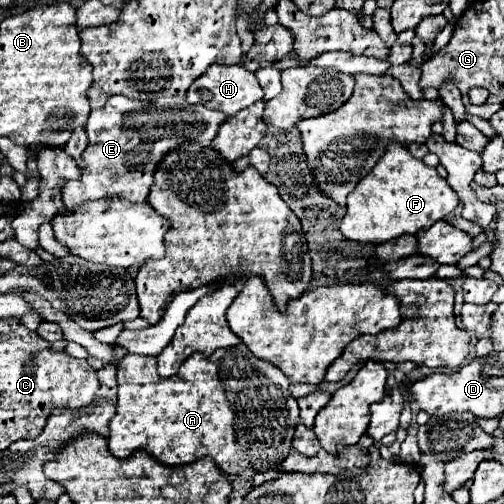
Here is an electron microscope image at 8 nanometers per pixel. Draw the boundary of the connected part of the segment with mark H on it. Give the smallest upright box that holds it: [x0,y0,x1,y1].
[187,63,263,115]

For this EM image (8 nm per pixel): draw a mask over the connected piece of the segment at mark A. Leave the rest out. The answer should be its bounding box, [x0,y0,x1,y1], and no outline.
[23,295,299,475]

